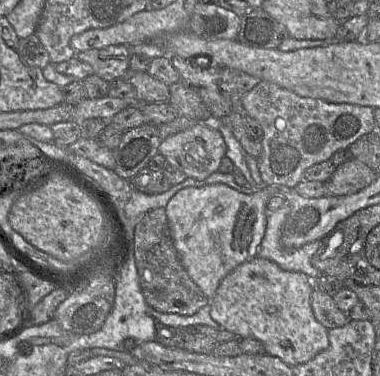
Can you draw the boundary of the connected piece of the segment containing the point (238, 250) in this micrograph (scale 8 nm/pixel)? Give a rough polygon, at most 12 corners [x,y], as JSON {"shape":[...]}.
{"shape":[[188,187],[165,212],[179,260],[211,299],[257,257],[266,205],[252,194]]}

